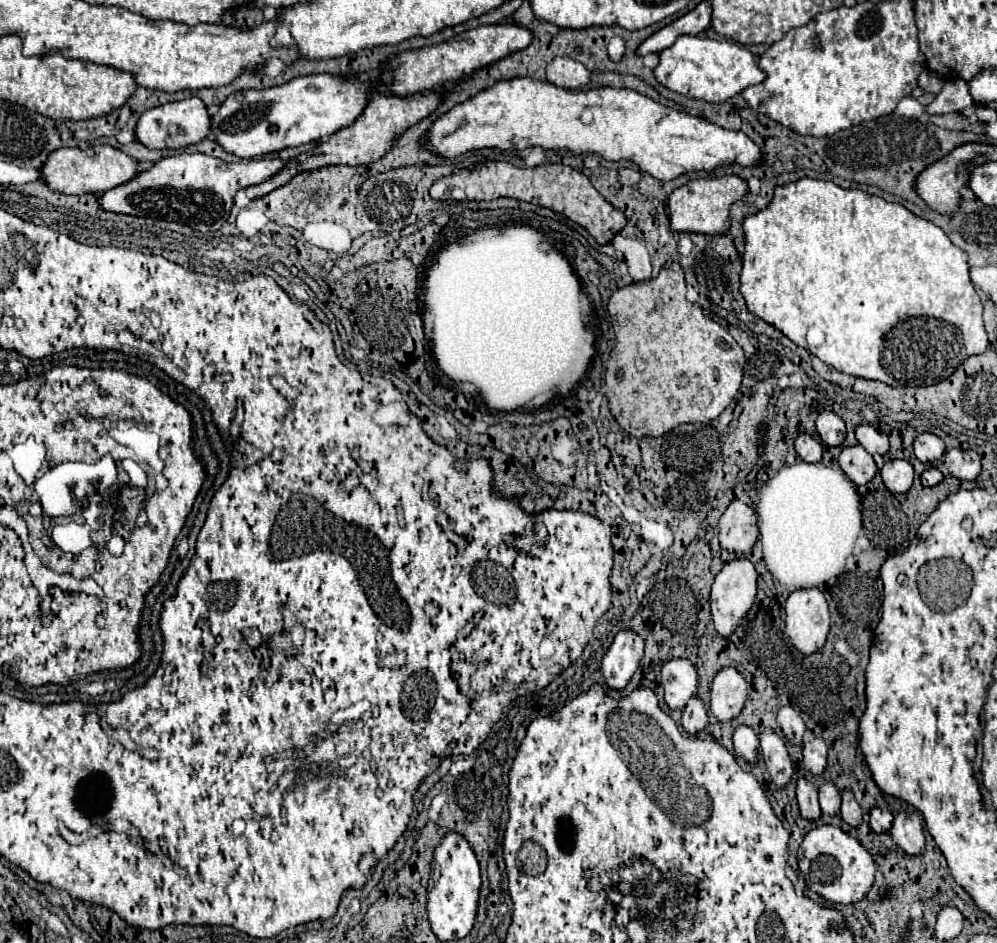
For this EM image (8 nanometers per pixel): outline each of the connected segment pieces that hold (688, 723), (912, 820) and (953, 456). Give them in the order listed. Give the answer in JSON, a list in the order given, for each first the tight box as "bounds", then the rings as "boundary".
[{"bounds":[681,696,707,736],"boundary":[[[693,696],[693,698],[687,702],[687,706],[683,708],[681,724],[683,724],[685,732],[689,732],[691,736],[695,736],[697,732],[705,730],[705,726],[707,726],[707,710],[705,710],[703,702],[701,702],[697,696]]]},{"bounds":[891,812,925,856],"boundary":[[[899,812],[895,816],[895,820],[893,820],[891,836],[893,836],[895,844],[901,850],[905,850],[909,856],[917,856],[925,848],[925,836],[923,836],[921,818],[915,816],[915,814]]]},{"bounds":[945,448,981,480],"boundary":[[[953,448],[945,454],[945,468],[959,480],[975,480],[981,472],[981,462],[977,452]]]}]

